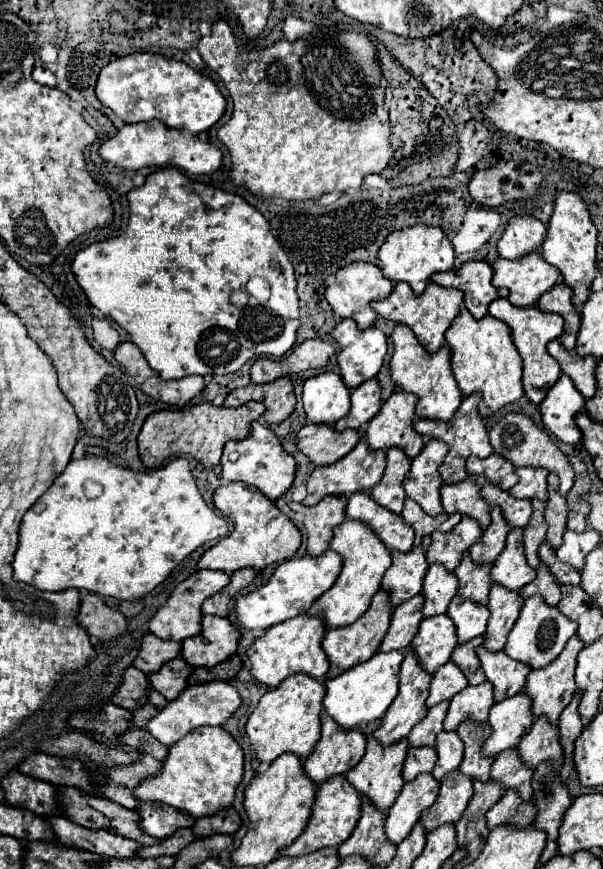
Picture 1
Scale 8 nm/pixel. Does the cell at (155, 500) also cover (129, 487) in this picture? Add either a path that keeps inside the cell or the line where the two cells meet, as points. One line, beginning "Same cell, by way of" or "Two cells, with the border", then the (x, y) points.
Same cell, by way of (127, 490)

